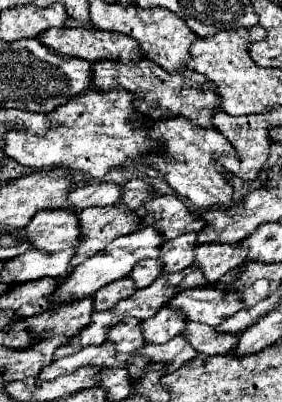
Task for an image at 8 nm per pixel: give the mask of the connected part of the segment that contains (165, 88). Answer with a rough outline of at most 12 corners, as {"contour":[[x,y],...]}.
{"contour":[[149,59],[91,63],[93,85],[123,85],[155,119],[203,127],[219,107],[204,75],[163,71]]}

